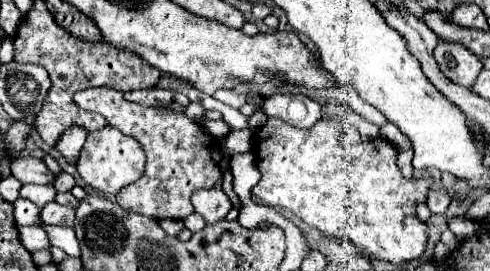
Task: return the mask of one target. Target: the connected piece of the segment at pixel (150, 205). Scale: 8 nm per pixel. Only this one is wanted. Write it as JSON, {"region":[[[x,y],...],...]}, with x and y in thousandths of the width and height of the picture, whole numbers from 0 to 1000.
{"region":[[[180,325],[171,339],[155,339],[151,369],[163,399],[208,421],[224,465],[282,517],[298,561],[294,649],[282,672],[249,694],[237,723],[237,745],[253,775],[269,775],[314,812],[376,812],[396,782],[388,745],[392,708],[404,694],[433,694],[453,649],[453,546],[445,509],[424,494],[404,450],[380,435],[376,413],[269,384],[253,369],[249,339],[229,325]]]}

